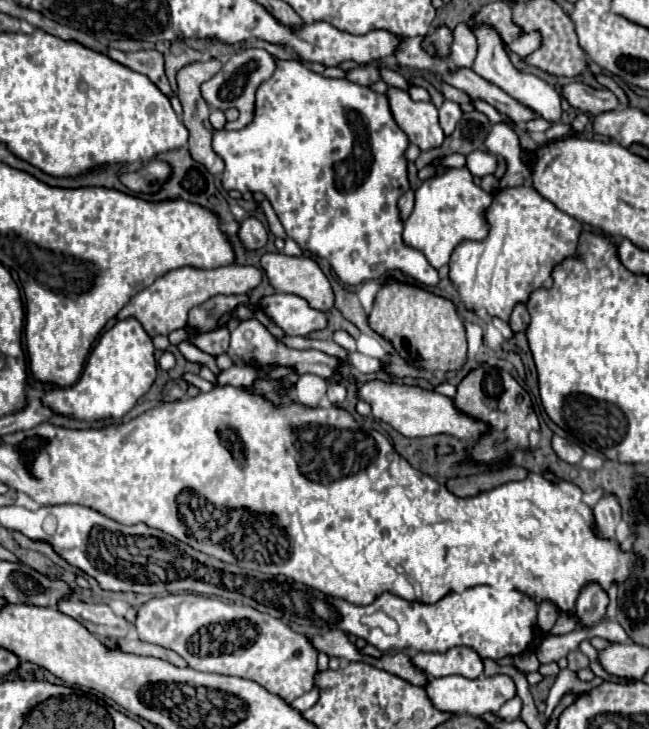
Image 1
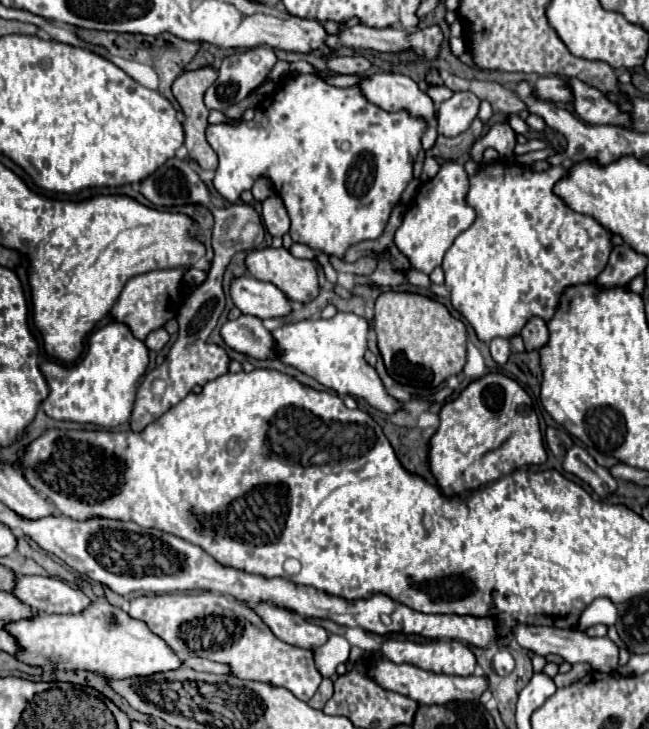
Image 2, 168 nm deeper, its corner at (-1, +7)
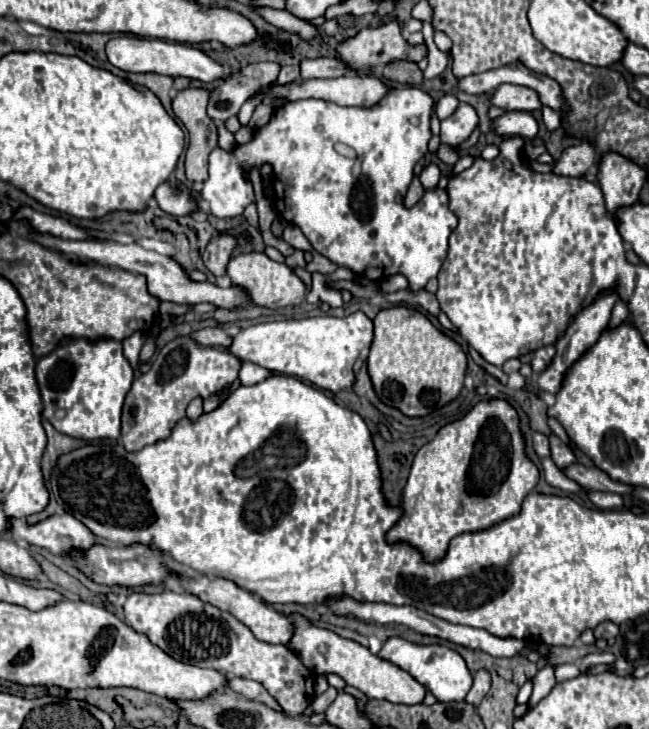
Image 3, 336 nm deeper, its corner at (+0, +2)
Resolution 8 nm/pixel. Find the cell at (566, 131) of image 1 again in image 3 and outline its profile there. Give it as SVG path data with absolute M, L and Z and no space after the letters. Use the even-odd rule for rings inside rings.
M506 112L502 118L494 120L494 128L500 136L522 136L528 140L538 134L538 122L526 112Z

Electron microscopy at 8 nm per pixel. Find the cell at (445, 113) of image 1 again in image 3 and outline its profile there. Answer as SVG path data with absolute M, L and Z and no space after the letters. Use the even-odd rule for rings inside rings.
M460 102L460 106L456 108L456 112L452 116L448 116L446 120L442 120L442 132L440 132L440 140L444 144L450 146L458 146L464 140L468 140L468 136L472 134L472 130L478 126L478 116L476 110L466 104Z

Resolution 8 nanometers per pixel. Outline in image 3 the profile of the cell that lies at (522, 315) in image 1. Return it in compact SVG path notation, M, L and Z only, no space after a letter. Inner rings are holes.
M548 344L548 346L542 346L542 348L538 348L536 352L534 352L534 356L532 356L532 370L534 370L534 374L540 374L548 364L550 364L550 360L552 360L552 356L554 356L554 344Z

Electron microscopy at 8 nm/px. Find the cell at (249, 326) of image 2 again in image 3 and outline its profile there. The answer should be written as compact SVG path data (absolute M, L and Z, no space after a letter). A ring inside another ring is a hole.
M204 328L204 330L196 330L194 338L198 340L198 344L202 346L220 346L220 348L230 348L232 344L232 336L224 330L224 328Z

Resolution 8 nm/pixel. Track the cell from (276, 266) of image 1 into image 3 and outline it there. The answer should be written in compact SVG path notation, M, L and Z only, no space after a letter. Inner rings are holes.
M248 252L248 254L238 254L230 260L226 268L232 284L246 288L250 294L252 302L256 306L266 306L266 308L286 308L286 306L298 306L306 300L306 284L294 274L294 270L286 264L270 260L264 252Z

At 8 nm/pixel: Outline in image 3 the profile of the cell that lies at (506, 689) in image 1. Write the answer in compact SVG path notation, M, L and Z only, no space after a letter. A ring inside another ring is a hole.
M292 616L294 620L294 640L290 640L290 650L296 656L302 656L302 662L316 674L338 674L340 678L344 678L346 684L358 688L360 692L366 694L366 698L382 698L394 704L422 704L424 696L428 694L426 688L422 684L418 684L418 680L414 680L406 670L398 668L396 664L390 664L388 660L382 660L380 656L374 656L368 648L360 646L358 642L340 638L338 634L324 630L324 628L316 628L312 626L306 618L302 616Z

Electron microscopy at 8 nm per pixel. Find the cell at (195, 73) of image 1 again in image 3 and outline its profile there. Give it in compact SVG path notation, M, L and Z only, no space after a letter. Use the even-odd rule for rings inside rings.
M186 88L172 100L172 110L188 130L186 148L186 176L190 182L204 182L208 176L208 154L218 146L216 124L206 114L208 90Z

